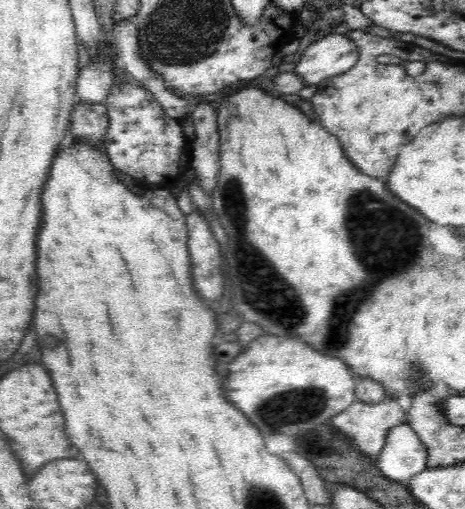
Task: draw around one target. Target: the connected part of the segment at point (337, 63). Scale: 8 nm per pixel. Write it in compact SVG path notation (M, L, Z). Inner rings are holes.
M345 34L325 35L321 40L311 44L301 56L293 73L297 73L305 79L305 86L317 85L327 77L337 76L347 72L349 68L356 66L360 54L358 47Z

